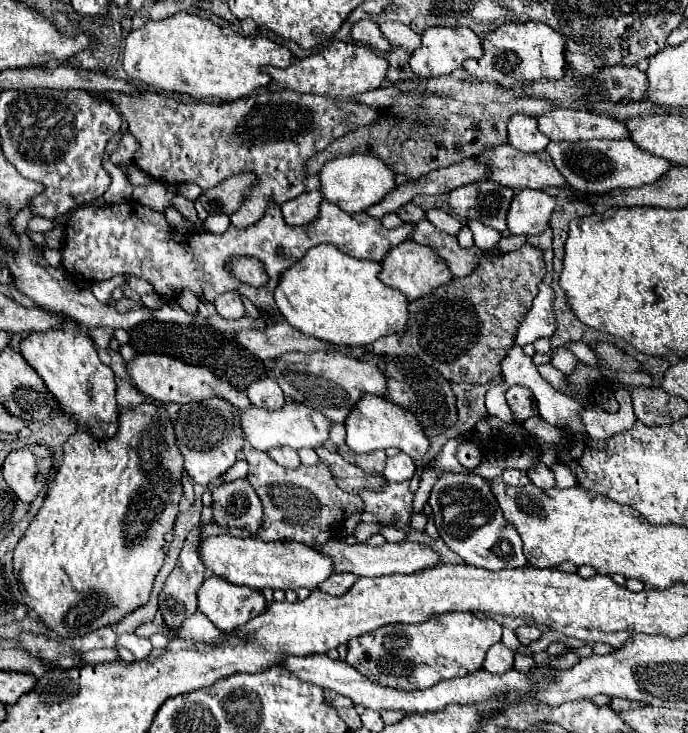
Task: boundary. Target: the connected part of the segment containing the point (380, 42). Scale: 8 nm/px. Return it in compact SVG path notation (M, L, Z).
M360 20L352 26L352 40L358 44L366 44L374 50L382 50L382 52L390 52L392 46L386 40L386 36L380 32L378 24L372 20Z

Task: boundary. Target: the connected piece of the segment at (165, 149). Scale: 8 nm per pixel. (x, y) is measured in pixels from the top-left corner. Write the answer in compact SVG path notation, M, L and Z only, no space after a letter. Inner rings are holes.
M290 90L266 92L266 94L254 92L242 96L240 100L224 102L224 104L206 104L206 102L184 104L180 100L158 98L158 96L144 96L144 100L140 100L140 96L128 96L128 100L118 100L118 108L122 116L128 120L130 134L140 144L140 150L134 156L134 164L158 182L166 182L166 184L196 182L200 188L212 188L220 184L220 180L226 180L236 172L258 174L258 182L256 186L250 188L250 196L248 200L244 200L244 206L240 206L240 210L236 210L230 216L236 228L246 228L256 220L260 220L260 216L270 204L282 204L286 200L300 196L306 184L304 162L312 154L324 150L332 140L352 132L352 128L356 130L364 124L374 124L380 118L380 112L366 104L348 102L330 96L298 94Z

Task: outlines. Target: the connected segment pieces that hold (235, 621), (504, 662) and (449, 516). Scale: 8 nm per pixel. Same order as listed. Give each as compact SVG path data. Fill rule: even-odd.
M220 576L204 580L198 592L198 610L202 610L218 630L230 632L232 628L246 624L266 608L262 590L228 584Z
M498 642L488 648L486 658L484 658L484 668L492 674L506 672L508 668L512 668L512 658L514 658L514 652L508 646L504 646L502 642Z
M442 474L430 494L430 506L438 534L446 546L456 552L466 564L504 570L520 568L526 564L522 554L522 540L516 530L502 518L496 498L492 498L490 482L470 474Z

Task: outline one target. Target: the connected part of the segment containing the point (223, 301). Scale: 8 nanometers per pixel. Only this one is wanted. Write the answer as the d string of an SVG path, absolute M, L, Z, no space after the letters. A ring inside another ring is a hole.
M224 292L224 294L220 294L214 300L214 308L216 308L216 312L222 318L228 318L228 320L238 320L238 318L242 318L246 314L238 292Z

